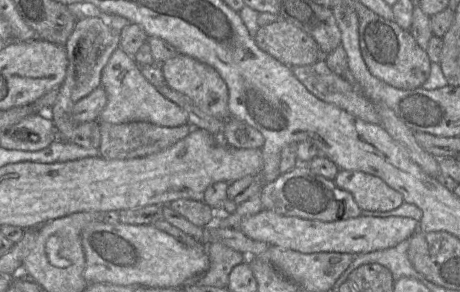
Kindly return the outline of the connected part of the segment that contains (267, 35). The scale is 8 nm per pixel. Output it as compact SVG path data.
M284 20L260 27L253 39L262 51L290 68L323 59L315 40Z

